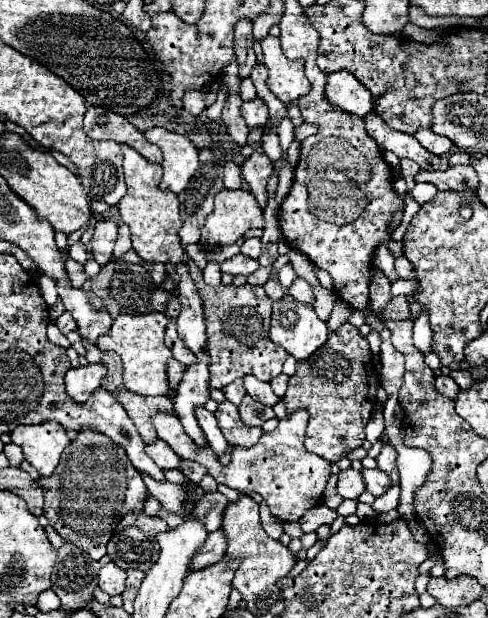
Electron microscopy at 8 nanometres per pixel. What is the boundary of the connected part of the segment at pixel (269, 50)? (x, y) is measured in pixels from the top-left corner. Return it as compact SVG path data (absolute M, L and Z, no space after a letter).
M271 35L261 41L261 49L263 49L263 65L269 69L267 87L279 101L289 105L309 93L311 83L303 73L303 59L291 61L283 57L279 39Z

